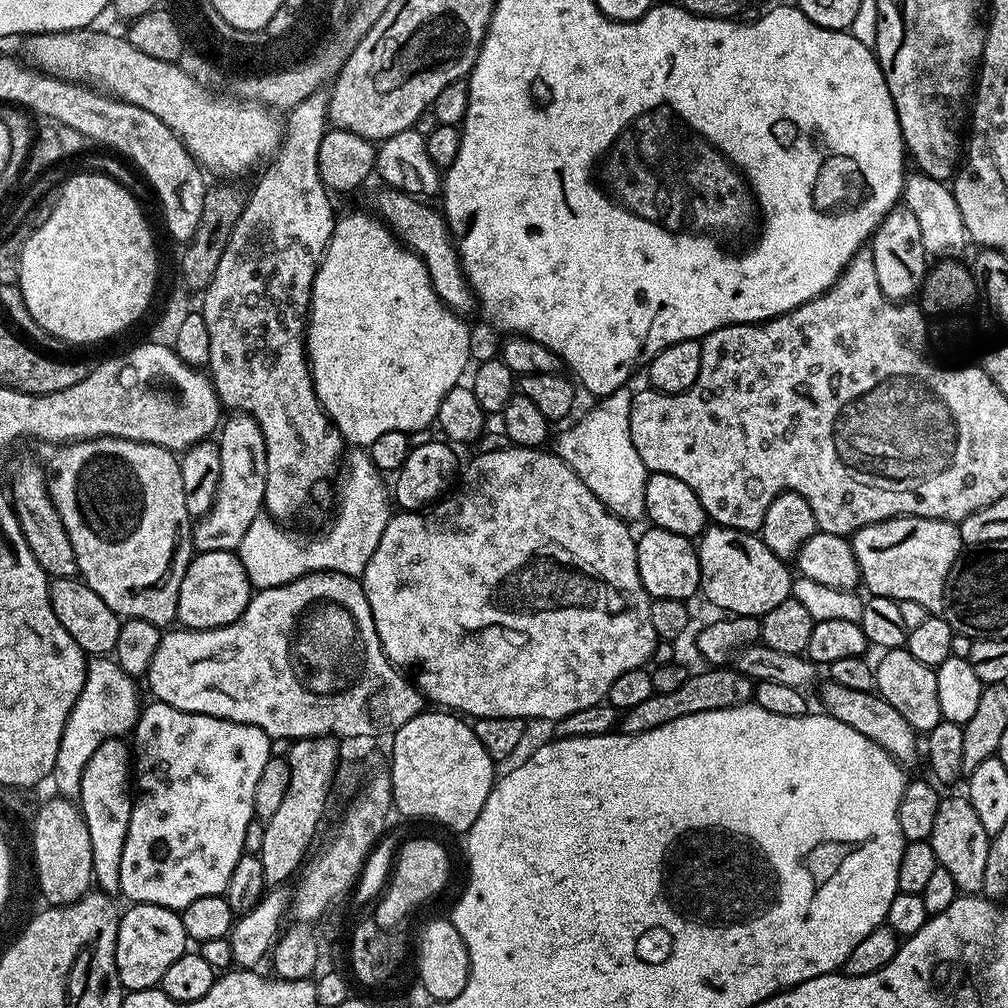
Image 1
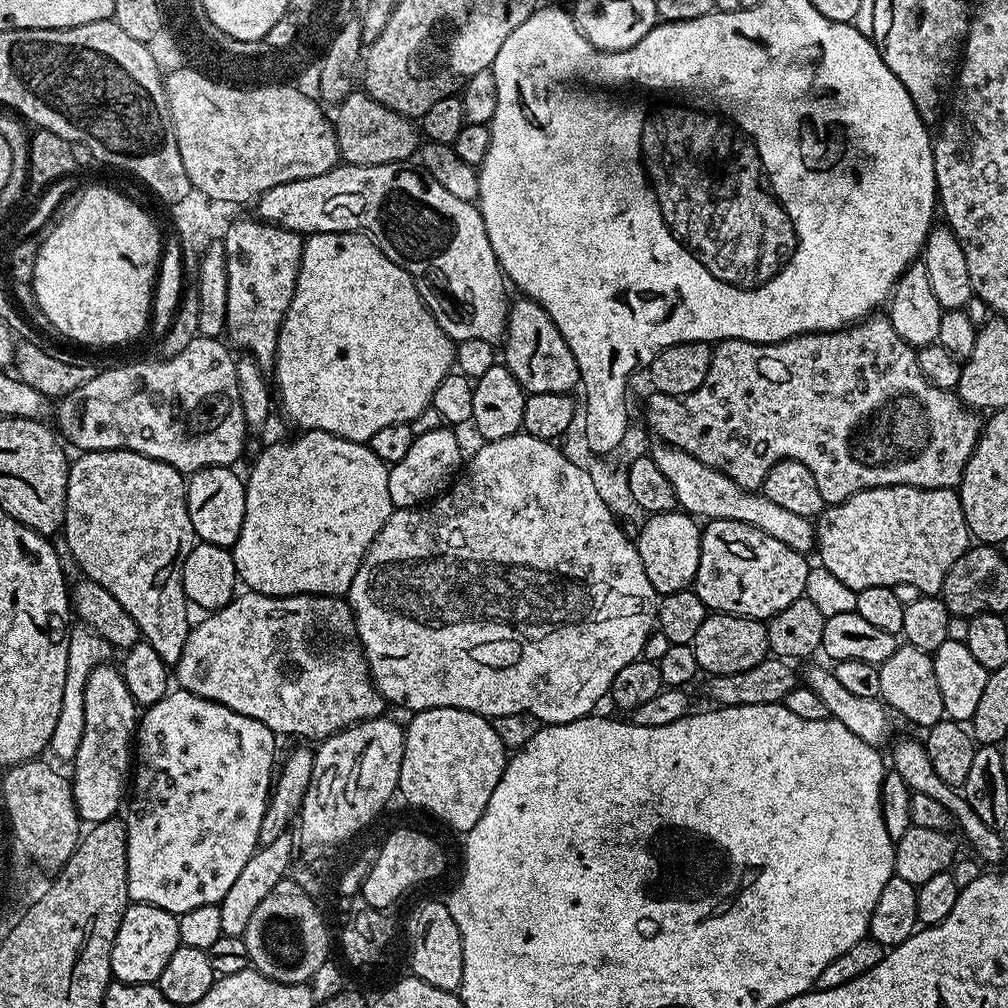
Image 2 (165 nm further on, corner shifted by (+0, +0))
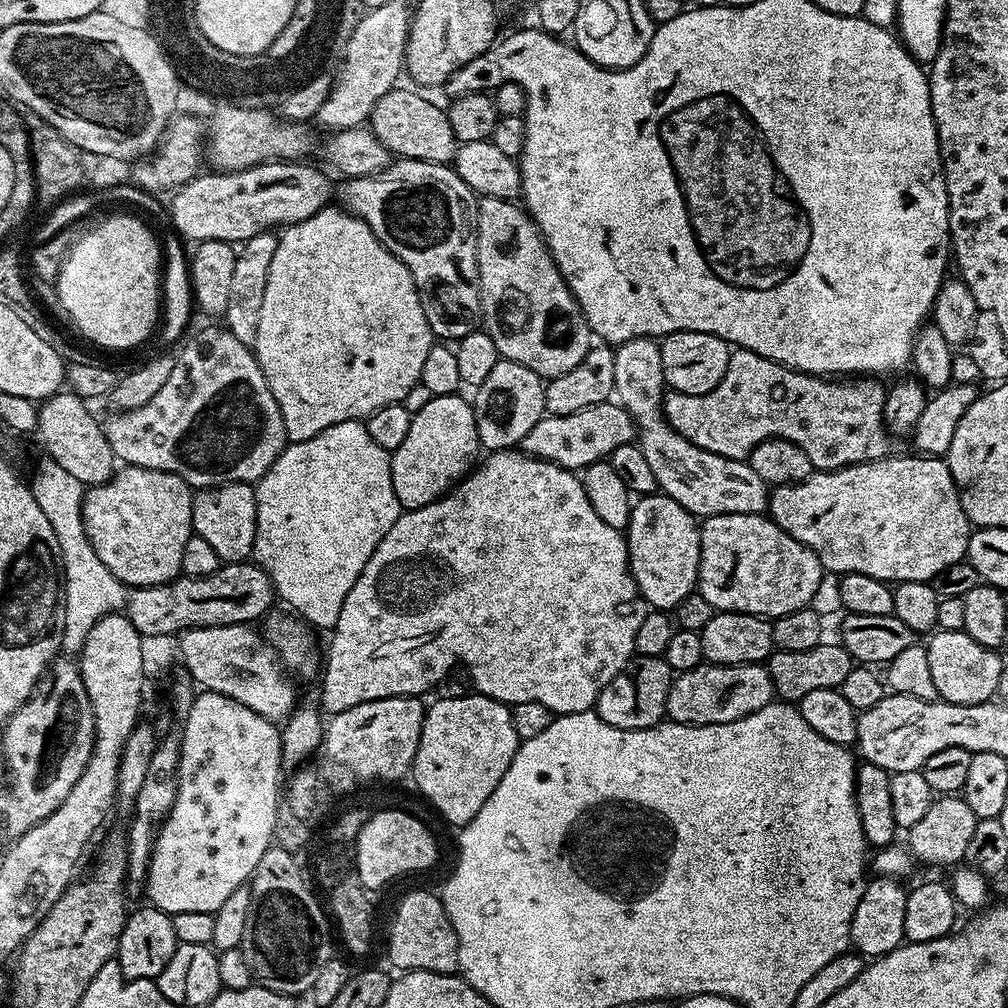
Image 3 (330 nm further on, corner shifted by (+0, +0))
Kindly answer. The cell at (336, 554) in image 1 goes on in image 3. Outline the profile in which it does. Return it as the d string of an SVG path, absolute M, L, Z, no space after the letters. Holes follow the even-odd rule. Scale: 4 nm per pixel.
M338 422L314 438L289 443L254 487L256 533L251 559L268 575L277 597L284 599L300 620L316 630L335 628L346 594L350 594L354 582L358 582L358 574L370 562L370 554L386 538L386 530L394 526L402 511L394 494L390 453L370 438L367 423Z

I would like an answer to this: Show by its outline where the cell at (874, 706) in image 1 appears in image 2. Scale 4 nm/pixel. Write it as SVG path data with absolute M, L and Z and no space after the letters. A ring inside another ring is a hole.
M919 739L900 740L896 745L894 744L891 745L891 748L893 747L892 760L890 756L891 771L896 772L902 778L902 782L906 782L906 786L912 789L913 793L924 794L940 802L949 812L955 827L960 827L961 834L968 839L969 846L986 863L992 864L988 866L996 866L996 863L1004 856L1004 840L1000 837L1001 833L997 829L986 826L986 822L982 822L982 818L978 818L978 814L974 814L970 802L966 802L963 791L952 788L946 782L942 782L942 778L938 778L934 766L930 762L930 754L926 754L923 743Z

